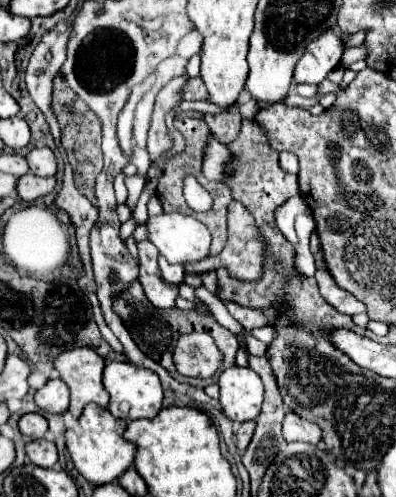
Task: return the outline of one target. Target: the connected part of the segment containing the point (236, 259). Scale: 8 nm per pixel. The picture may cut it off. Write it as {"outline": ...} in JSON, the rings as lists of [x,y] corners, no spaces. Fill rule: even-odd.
{"outline":[[[233,200],[227,208],[227,230],[227,244],[221,254],[207,256],[203,262],[197,262],[197,264],[187,264],[185,270],[195,272],[195,274],[203,274],[207,270],[217,270],[217,268],[225,266],[229,270],[229,274],[239,280],[257,280],[257,276],[262,274],[264,239],[257,230],[254,218],[251,218],[248,210],[237,200]]]}

